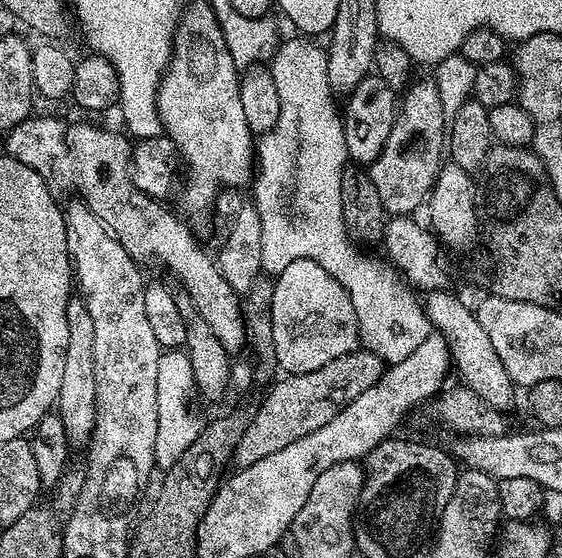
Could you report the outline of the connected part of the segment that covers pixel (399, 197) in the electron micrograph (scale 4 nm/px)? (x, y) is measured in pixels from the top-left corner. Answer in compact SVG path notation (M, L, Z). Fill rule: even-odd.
M426 78L413 81L403 96L385 146L368 168L376 190L380 193L382 206L392 216L410 216L425 205L440 171L446 144L442 104L434 80Z

